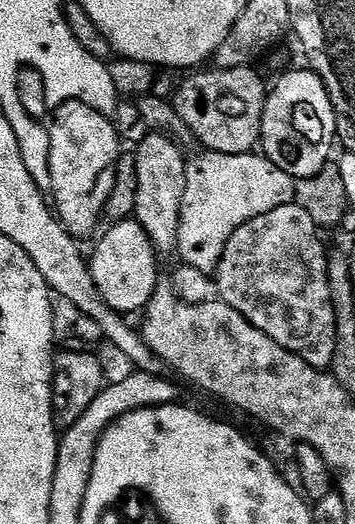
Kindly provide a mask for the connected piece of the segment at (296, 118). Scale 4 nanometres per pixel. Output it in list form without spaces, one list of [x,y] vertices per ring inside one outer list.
[[[312,68],[283,74],[266,94],[260,148],[262,154],[295,180],[309,179],[324,168],[337,141],[337,118],[326,86]]]

